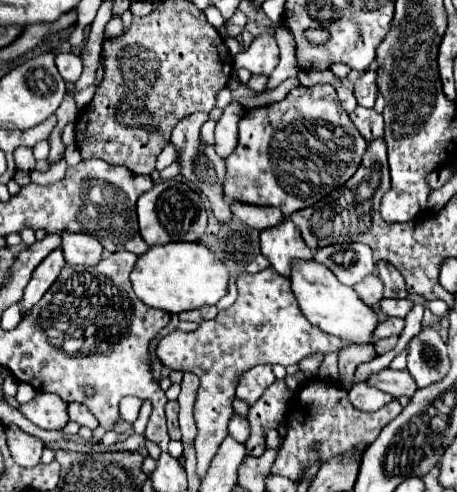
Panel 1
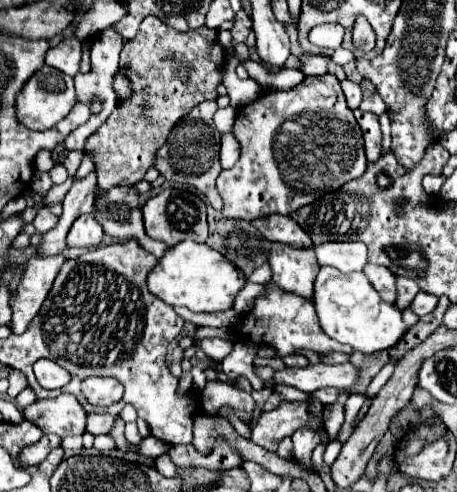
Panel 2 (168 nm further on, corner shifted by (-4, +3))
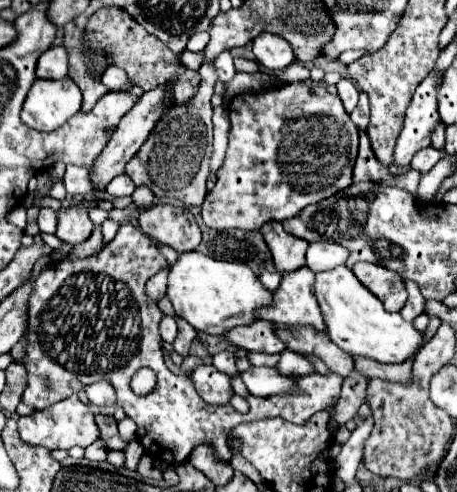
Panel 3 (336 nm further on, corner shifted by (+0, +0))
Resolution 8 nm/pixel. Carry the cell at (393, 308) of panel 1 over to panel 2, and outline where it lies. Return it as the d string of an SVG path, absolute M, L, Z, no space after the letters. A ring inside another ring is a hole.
M419 292L415 296L415 300L411 302L409 310L413 310L417 316L423 316L423 314L429 314L435 306L437 306L437 296L431 296L427 292Z

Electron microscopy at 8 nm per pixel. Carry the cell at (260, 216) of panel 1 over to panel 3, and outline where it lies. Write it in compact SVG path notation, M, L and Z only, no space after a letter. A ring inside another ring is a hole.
M269 221L259 229L273 253L273 261L277 271L295 271L305 267L305 251L307 251L307 241L293 237L283 231L279 221Z

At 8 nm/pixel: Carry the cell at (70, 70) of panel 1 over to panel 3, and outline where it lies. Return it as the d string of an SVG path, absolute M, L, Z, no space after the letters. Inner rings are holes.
M49 47L37 61L39 79L63 79L67 77L67 51L65 47Z

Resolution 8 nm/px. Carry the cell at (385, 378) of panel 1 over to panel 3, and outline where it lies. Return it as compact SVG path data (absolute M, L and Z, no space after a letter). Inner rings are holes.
M249 367L241 379L251 395L269 397L273 393L287 393L295 385L295 377L281 377L273 367Z

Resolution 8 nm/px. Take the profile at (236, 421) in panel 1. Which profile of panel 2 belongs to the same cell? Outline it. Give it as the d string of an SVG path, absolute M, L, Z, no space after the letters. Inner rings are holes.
M207 382L205 390L202 392L201 407L204 414L215 416L221 406L231 406L235 410L243 410L247 414L253 414L255 410L255 400L251 394L235 388L233 384L227 382Z

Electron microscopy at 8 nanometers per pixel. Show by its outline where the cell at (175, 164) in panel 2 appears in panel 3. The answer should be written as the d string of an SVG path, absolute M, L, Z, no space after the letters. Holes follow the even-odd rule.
M205 63L199 69L201 81L195 97L187 105L173 105L155 125L139 153L127 163L125 173L137 187L149 187L155 197L177 199L187 205L201 205L207 189L205 181L209 175L209 157L213 143L211 125L211 95L217 81L213 63ZM195 143L195 145L189 145ZM195 149L195 151L193 151Z

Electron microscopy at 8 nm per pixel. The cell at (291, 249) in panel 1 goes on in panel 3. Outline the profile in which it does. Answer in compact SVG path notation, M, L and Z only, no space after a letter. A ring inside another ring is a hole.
M301 267L293 273L283 273L283 281L273 293L273 305L263 309L259 315L267 321L313 327L315 331L325 333L323 313L313 293L313 281L315 273L307 267Z

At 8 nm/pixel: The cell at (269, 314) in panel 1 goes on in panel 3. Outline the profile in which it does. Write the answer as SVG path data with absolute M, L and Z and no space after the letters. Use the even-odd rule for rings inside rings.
M291 327L291 329L279 329L279 337L287 341L287 347L295 353L309 353L319 357L329 371L347 377L353 371L351 357L341 351L325 333L317 333L309 327Z

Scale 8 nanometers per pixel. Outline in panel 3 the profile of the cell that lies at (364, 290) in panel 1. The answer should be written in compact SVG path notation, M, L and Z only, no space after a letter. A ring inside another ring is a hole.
M355 263L351 271L371 293L375 293L375 297L379 297L387 311L393 313L403 309L407 301L407 291L399 273L379 267L375 263Z

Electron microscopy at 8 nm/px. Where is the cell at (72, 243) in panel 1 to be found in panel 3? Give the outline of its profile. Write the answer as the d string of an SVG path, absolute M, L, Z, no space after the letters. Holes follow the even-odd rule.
M61 207L59 209L59 225L57 225L57 237L65 243L77 245L89 239L93 231L93 223L89 219L89 213L85 207Z

